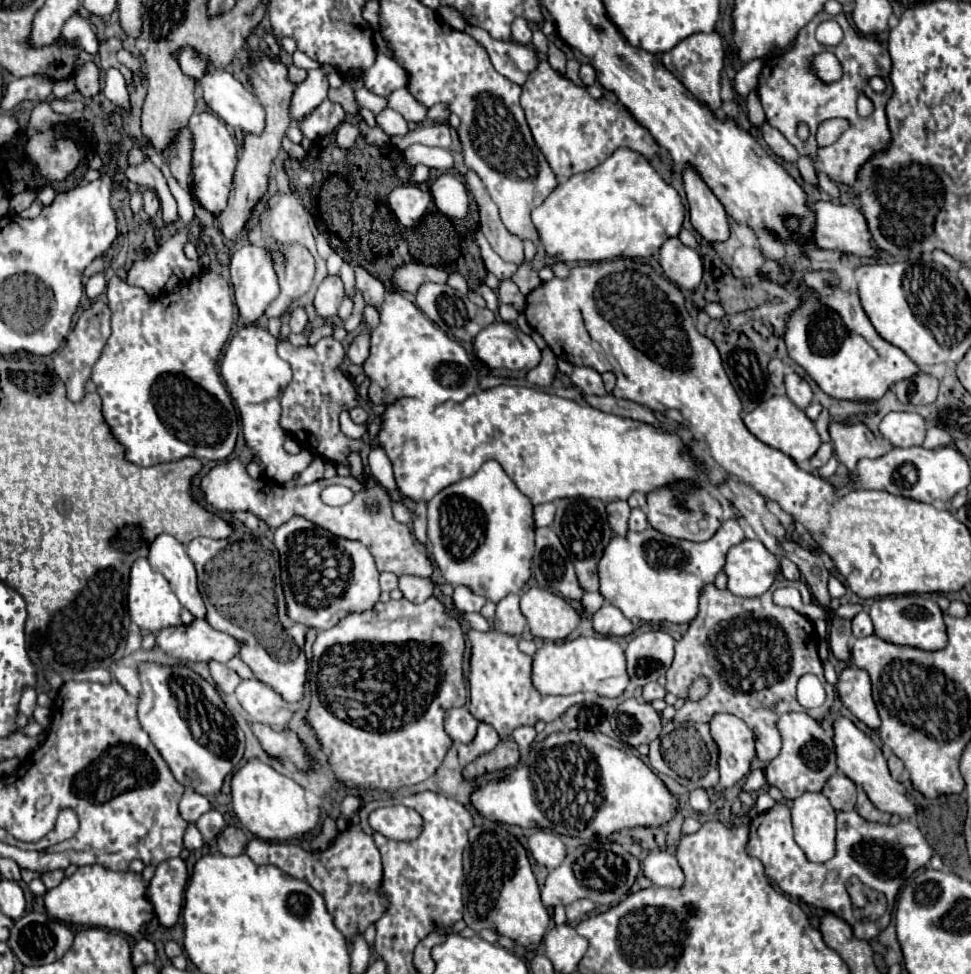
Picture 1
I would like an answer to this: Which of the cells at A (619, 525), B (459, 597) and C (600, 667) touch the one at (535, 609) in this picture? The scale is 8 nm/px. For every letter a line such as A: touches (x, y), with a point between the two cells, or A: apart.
A: apart
B: apart
C: touches (553, 640)

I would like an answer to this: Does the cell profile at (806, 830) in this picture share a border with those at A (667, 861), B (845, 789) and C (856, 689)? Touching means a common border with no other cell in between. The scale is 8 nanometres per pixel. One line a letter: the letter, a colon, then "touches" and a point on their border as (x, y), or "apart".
A: apart
B: touches (829, 801)
C: apart

